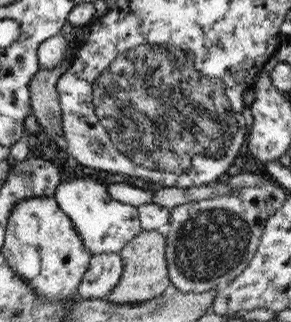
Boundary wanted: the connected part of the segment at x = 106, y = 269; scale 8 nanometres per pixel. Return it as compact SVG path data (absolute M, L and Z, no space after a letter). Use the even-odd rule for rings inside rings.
M119 252L93 255L79 287L81 299L106 299L118 285L124 270Z

